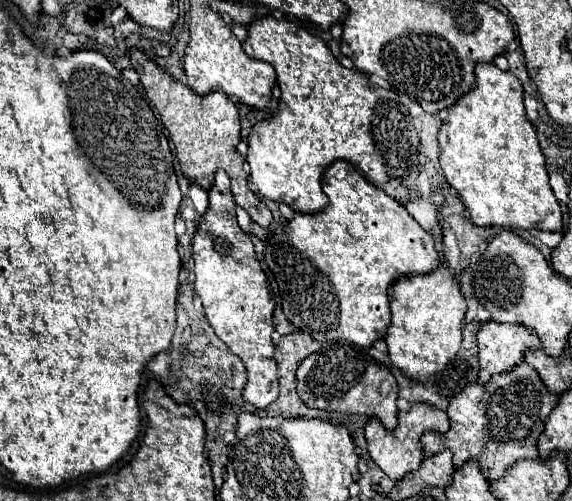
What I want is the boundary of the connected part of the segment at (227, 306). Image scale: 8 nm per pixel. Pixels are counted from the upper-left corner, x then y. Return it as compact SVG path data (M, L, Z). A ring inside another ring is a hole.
M216 170L216 182L208 190L210 206L202 216L194 238L194 290L202 300L206 318L216 336L228 344L228 348L242 358L248 380L244 386L244 400L256 408L266 408L278 398L278 368L274 360L274 298L266 284L266 274L256 260L250 236L242 232L234 214L234 198L230 192L230 180L224 170Z

